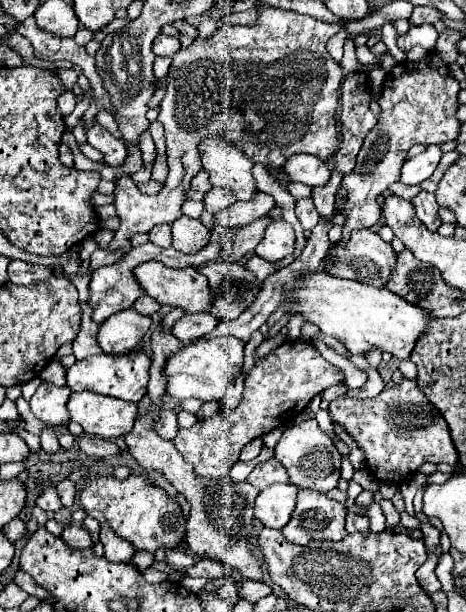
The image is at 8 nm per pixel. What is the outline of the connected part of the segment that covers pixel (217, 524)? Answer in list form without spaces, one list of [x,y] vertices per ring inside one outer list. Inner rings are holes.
[[[155,329],[153,333],[153,363],[151,363],[151,377],[149,377],[149,397],[153,399],[151,413],[143,419],[137,419],[131,433],[127,435],[127,449],[131,455],[137,459],[137,463],[143,469],[157,469],[161,471],[171,485],[185,495],[185,499],[191,505],[189,521],[187,521],[187,545],[193,555],[199,557],[209,557],[209,559],[219,559],[225,565],[233,567],[241,577],[253,579],[253,581],[263,581],[263,563],[257,555],[251,551],[251,543],[259,537],[257,531],[257,521],[253,515],[255,499],[259,491],[249,485],[247,481],[233,481],[231,477],[221,477],[221,479],[209,479],[209,477],[199,477],[189,463],[179,455],[175,445],[171,441],[161,439],[153,431],[153,423],[159,417],[161,411],[161,397],[165,395],[165,375],[163,375],[163,361],[169,353],[175,353],[177,349],[183,347],[181,341],[177,341],[171,331],[161,331]]]

